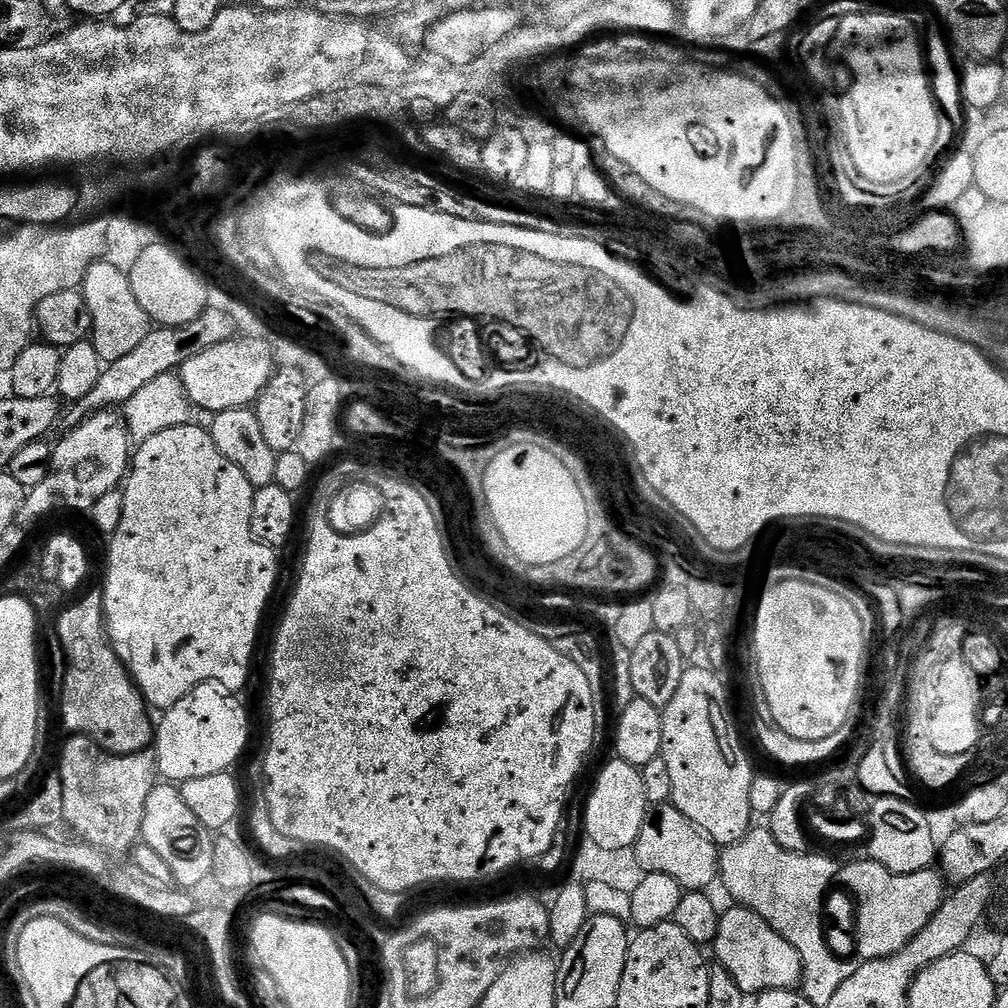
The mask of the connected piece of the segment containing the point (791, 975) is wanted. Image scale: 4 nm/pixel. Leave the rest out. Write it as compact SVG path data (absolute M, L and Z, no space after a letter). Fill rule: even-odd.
M732 906L720 918L714 941L715 963L721 964L746 994L769 992L774 988L795 989L804 979L798 950L778 934L753 908Z

